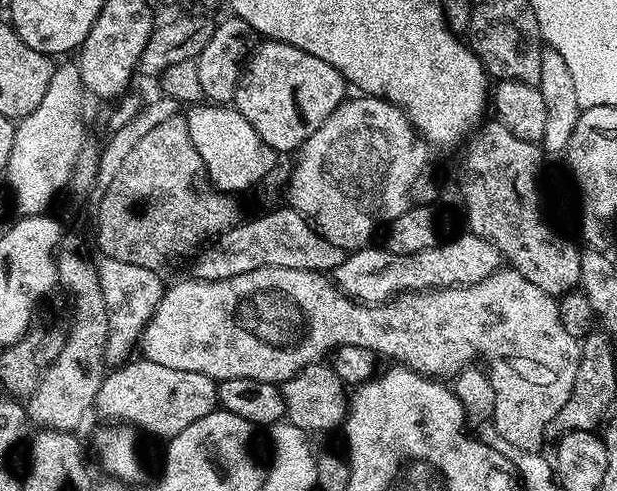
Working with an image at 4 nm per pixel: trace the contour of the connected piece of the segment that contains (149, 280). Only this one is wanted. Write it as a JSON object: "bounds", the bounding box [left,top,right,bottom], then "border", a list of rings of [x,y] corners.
{"bounds":[94,255,165,362],"border":[[[100,255],[98,259],[94,261],[94,266],[99,275],[101,294],[109,318],[107,359],[111,362],[123,362],[132,355],[130,352],[134,348],[136,351],[149,318],[153,318],[153,314],[161,302],[165,284],[159,281],[160,273],[158,271],[133,266],[129,262],[121,262],[115,256]]]}

